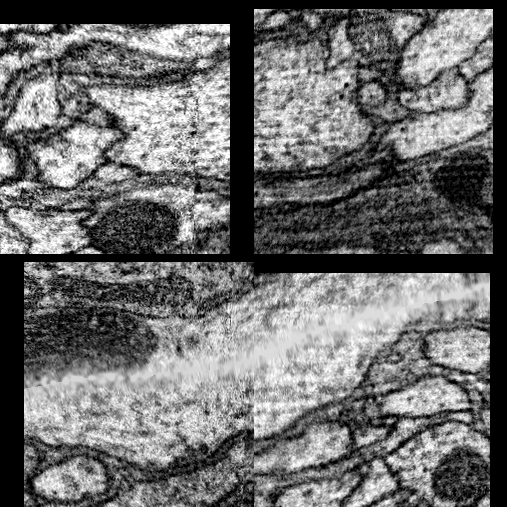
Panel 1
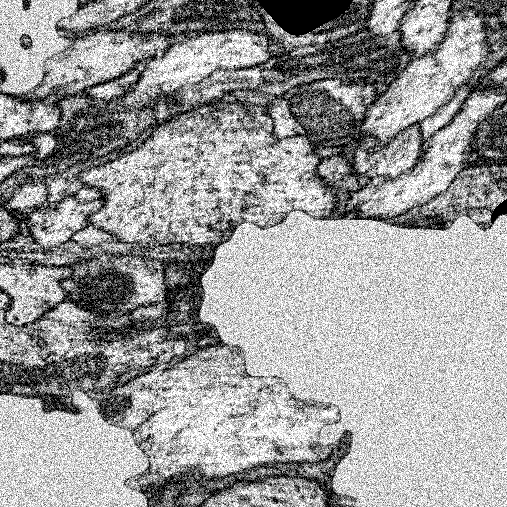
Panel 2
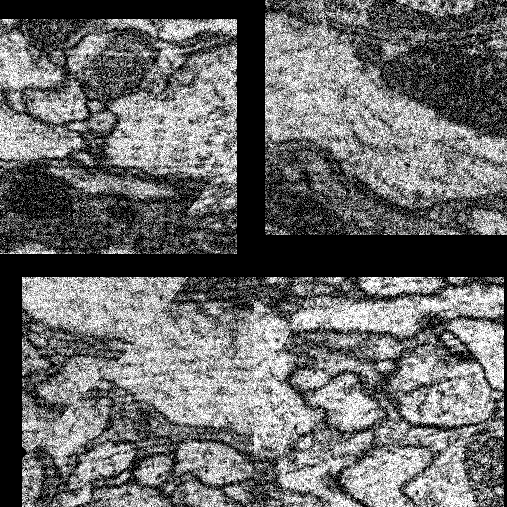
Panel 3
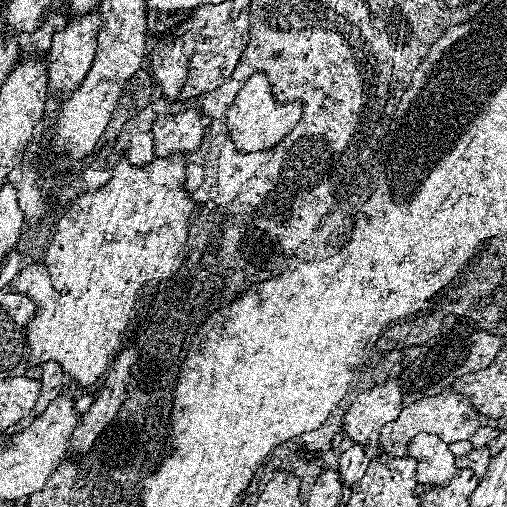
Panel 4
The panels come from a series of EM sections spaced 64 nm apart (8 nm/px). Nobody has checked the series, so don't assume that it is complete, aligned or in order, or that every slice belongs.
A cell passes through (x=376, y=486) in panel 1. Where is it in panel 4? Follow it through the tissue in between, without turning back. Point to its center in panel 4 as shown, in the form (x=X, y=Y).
(x=437, y=465)

